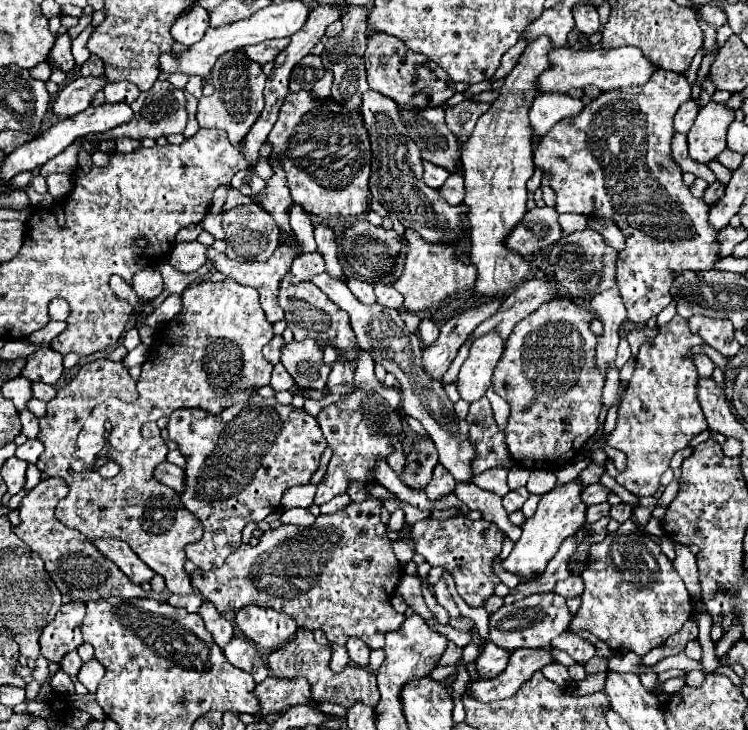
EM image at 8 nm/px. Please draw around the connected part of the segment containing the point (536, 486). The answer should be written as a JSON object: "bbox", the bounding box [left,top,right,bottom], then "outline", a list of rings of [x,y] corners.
{"bbox":[526,470,556,494],"outline":[[[532,470],[526,488],[532,494],[546,494],[556,486],[556,474],[548,470]]]}

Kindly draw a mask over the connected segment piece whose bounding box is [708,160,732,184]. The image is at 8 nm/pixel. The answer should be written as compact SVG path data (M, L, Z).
M718 160L708 162L708 168L710 168L710 170L716 174L716 178L718 178L722 184L726 184L726 182L730 180L730 174L732 174L732 172L730 172L726 166L722 166Z

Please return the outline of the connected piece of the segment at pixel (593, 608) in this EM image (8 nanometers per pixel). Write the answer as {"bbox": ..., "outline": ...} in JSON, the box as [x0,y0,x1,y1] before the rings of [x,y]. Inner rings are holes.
{"bbox":[570,518,693,654],"outline":[[[632,518],[620,524],[616,532],[606,534],[602,542],[590,546],[590,566],[584,570],[584,594],[570,632],[590,632],[610,646],[616,654],[648,654],[676,634],[693,610],[684,582],[672,562],[664,556],[650,534]]]}

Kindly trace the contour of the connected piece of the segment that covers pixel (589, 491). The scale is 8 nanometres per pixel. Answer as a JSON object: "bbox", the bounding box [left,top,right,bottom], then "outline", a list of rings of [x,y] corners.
{"bbox":[582,484,608,506],"outline":[[[590,484],[582,490],[582,502],[586,502],[588,506],[592,504],[600,504],[600,502],[606,502],[606,496],[608,496],[608,488],[604,488],[602,484]]]}

